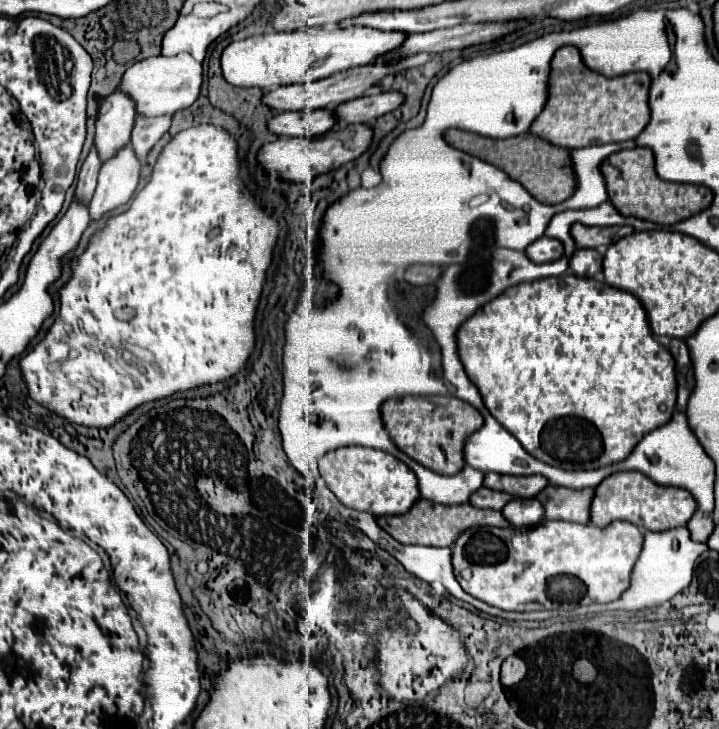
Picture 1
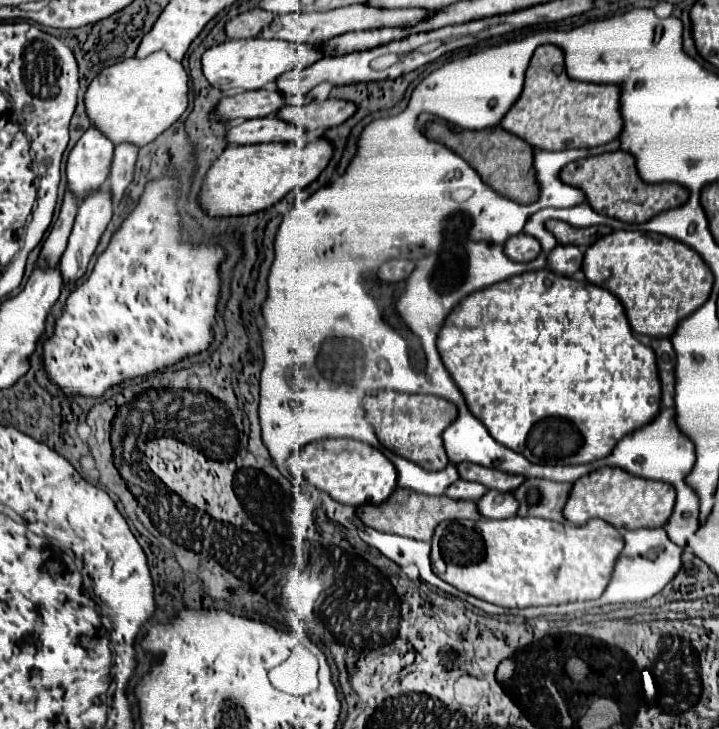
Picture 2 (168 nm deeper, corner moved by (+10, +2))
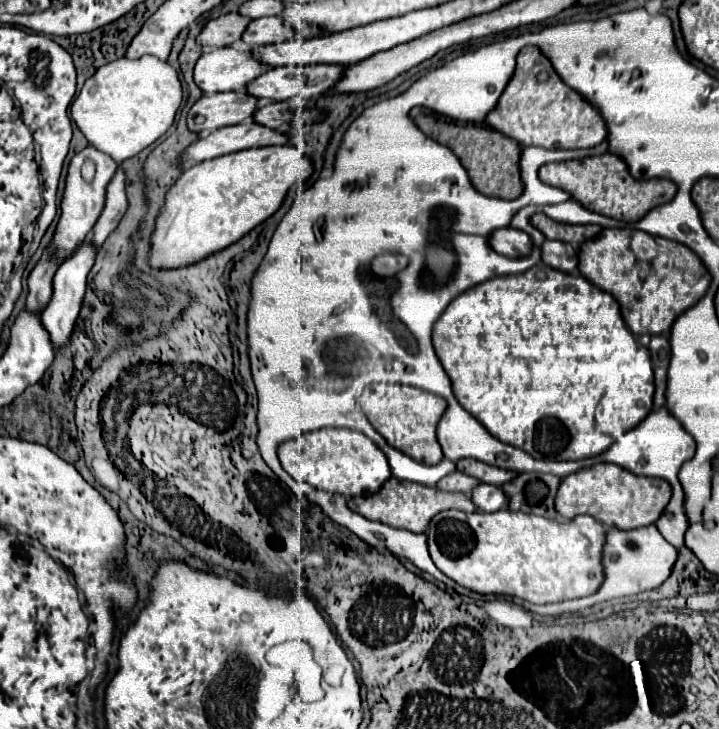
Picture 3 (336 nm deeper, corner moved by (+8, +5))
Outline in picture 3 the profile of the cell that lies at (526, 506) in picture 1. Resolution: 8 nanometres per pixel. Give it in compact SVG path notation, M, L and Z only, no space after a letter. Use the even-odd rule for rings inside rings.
M478 484L472 496L474 496L474 506L482 512L498 512L508 506L508 496L504 496L500 486Z

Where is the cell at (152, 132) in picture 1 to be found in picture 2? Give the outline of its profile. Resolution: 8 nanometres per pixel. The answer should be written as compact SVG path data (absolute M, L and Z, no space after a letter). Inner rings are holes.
M128 143L114 149L114 161L112 161L110 177L108 177L108 189L110 189L110 197L112 197L114 207L120 203L126 187L132 181L136 155L138 155L138 147L130 147Z

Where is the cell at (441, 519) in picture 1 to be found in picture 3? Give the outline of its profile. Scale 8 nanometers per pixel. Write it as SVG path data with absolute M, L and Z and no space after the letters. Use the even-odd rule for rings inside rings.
M390 478L380 492L372 494L372 496L358 496L350 500L350 508L358 514L362 514L368 520L376 520L376 522L384 522L392 528L404 528L410 532L424 532L432 520L432 516L436 516L442 510L464 510L464 512L476 512L478 508L472 504L472 500L466 494L452 494L452 492L442 492L436 488L428 488L422 484L414 484L414 482L404 482L404 480L396 480Z

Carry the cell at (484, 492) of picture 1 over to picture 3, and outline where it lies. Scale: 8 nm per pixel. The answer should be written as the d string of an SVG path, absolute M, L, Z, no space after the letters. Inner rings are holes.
M452 472L448 476L444 476L440 482L438 482L438 488L444 490L444 492L462 492L462 494L470 494L472 488L476 488L478 480L464 474L464 472Z

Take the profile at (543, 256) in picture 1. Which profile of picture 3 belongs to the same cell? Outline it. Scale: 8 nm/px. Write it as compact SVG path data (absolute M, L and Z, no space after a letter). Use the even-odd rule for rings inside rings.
M500 228L490 236L492 248L500 252L502 256L512 256L512 258L524 258L532 252L532 238L526 236L526 232L514 230L514 228Z

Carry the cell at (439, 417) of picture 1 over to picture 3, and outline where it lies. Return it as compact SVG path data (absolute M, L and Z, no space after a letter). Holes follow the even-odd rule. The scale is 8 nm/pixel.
M374 383L357 398L356 404L360 406L360 410L368 416L370 424L384 436L390 446L430 466L438 464L444 458L442 448L436 440L436 426L448 408L442 396L404 384Z

